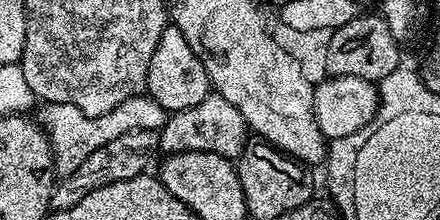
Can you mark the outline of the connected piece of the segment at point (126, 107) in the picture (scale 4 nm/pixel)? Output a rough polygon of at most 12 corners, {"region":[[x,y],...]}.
{"region":[[147,93],[87,115],[44,103],[38,122],[54,171],[72,173],[94,149],[169,117]]}

